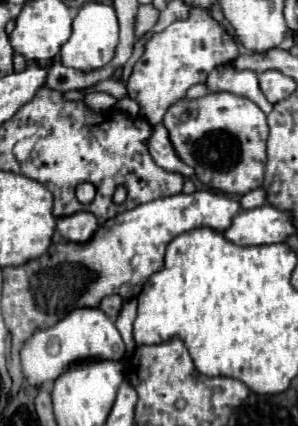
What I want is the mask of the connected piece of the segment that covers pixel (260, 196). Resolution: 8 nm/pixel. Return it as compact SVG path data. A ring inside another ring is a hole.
M257 188L257 190L251 190L247 192L239 204L243 204L243 210L251 210L251 208L257 208L257 206L263 206L267 202L267 192L263 188Z

